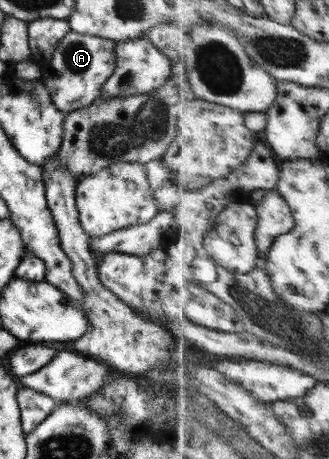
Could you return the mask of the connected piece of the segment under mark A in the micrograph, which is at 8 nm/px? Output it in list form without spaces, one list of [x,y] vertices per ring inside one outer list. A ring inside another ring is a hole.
[[[71,30],[54,50],[52,62],[43,68],[41,80],[44,80],[48,92],[57,109],[64,114],[88,107],[100,95],[102,85],[112,76],[117,68],[114,48],[117,41],[99,36],[80,34]]]

